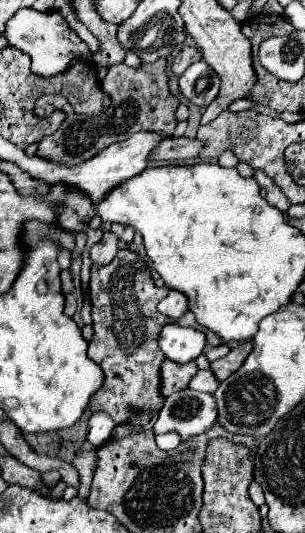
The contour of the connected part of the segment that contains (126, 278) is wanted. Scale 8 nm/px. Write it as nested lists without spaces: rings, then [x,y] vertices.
[[[118,250],[116,258],[106,266],[92,266],[90,270],[90,302],[92,302],[92,320],[94,320],[94,336],[88,344],[88,356],[102,366],[104,370],[104,386],[102,390],[92,398],[90,410],[92,412],[106,412],[114,424],[128,424],[128,420],[136,412],[154,412],[158,414],[164,404],[164,396],[160,392],[162,378],[160,378],[160,364],[166,360],[166,356],[158,348],[158,334],[162,326],[168,322],[166,316],[158,314],[156,306],[158,302],[168,294],[168,288],[156,288],[150,270],[146,268],[144,260],[128,250]]]

